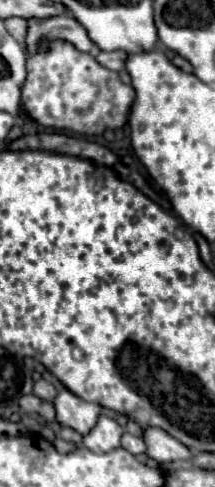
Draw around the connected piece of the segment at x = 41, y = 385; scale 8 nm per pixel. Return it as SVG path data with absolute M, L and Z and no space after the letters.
M39 380L39 382L35 382L35 386L33 386L33 394L35 396L39 396L41 400L47 400L47 402L53 402L55 400L55 396L57 396L57 390L55 390L55 386L53 384L49 384L47 380Z

